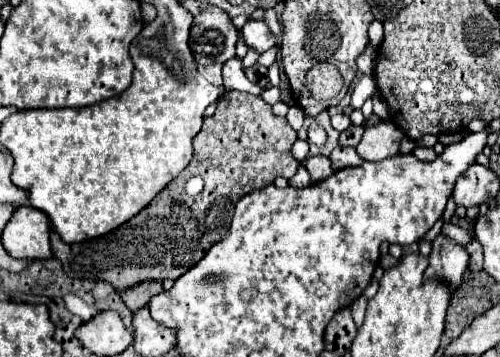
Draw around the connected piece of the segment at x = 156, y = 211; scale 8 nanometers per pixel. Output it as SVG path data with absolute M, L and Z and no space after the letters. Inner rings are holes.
M225 92L217 100L215 114L203 118L203 128L193 138L191 164L147 208L117 230L105 234L105 238L85 240L83 244L65 244L53 232L53 256L63 262L67 276L103 280L119 292L145 280L177 280L229 232L235 204L243 194L273 184L277 176L291 178L297 172L299 162L291 156L295 140L297 132L289 126L287 118L275 116L261 96ZM191 176L205 180L205 188L197 196L185 194L185 182Z

